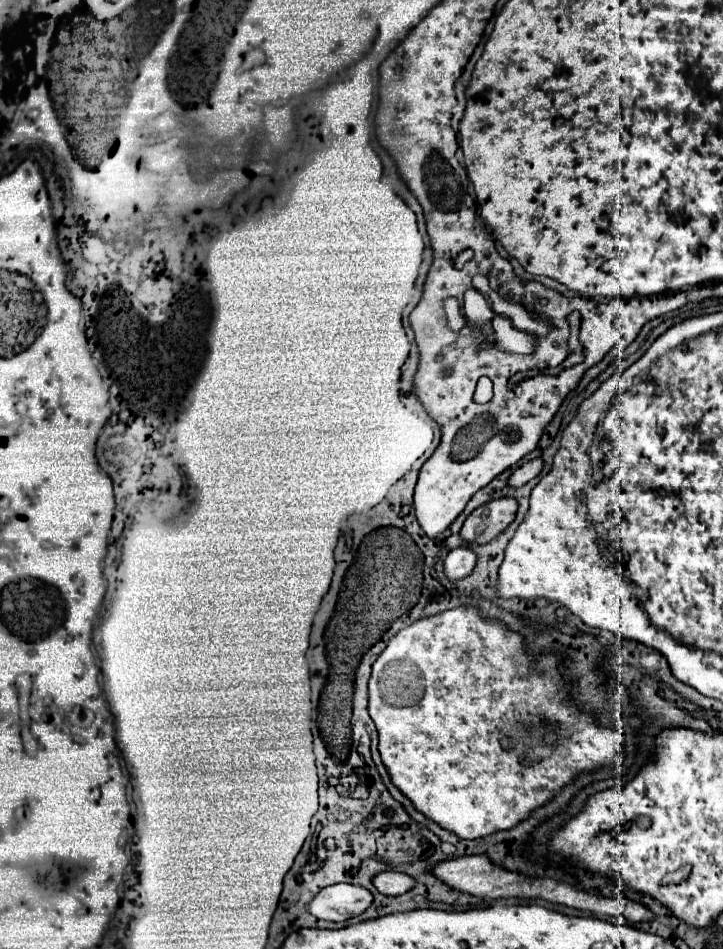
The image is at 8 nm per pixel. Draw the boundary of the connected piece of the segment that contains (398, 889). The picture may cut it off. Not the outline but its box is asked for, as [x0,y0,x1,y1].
[372,871,414,895]

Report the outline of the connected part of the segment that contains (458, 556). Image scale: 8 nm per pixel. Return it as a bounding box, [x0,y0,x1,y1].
[444,547,476,581]

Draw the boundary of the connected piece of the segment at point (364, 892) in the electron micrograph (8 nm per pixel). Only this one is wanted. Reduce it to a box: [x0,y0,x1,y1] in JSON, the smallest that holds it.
[308,883,372,921]

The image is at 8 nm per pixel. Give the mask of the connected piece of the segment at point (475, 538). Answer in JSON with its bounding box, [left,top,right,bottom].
[460,497,518,545]

